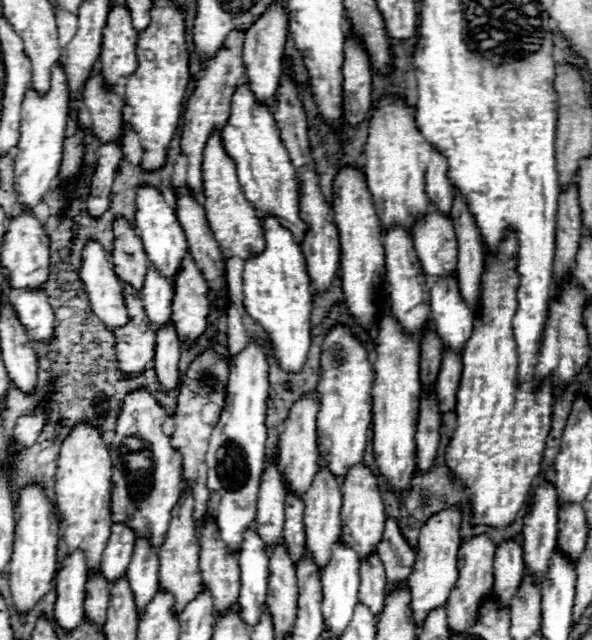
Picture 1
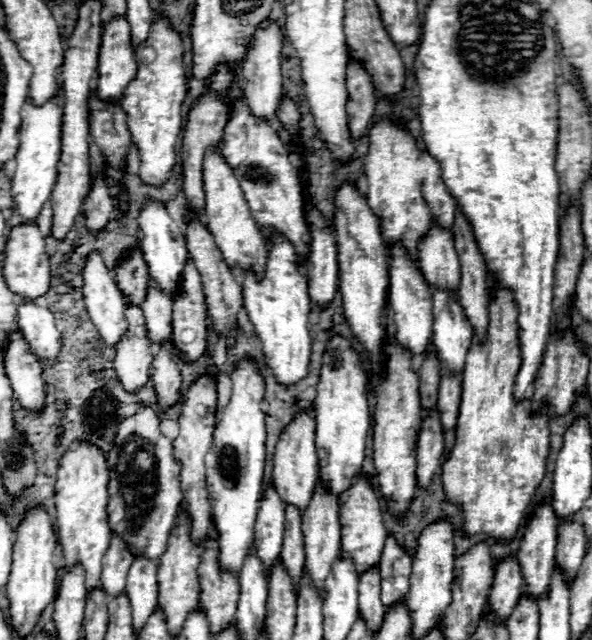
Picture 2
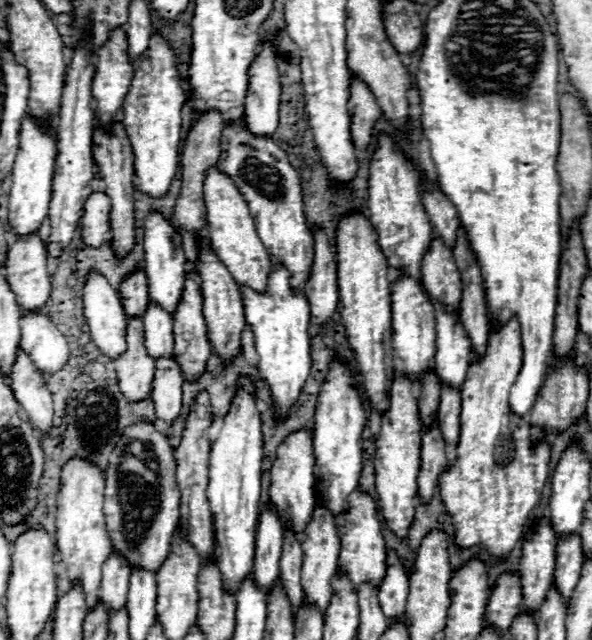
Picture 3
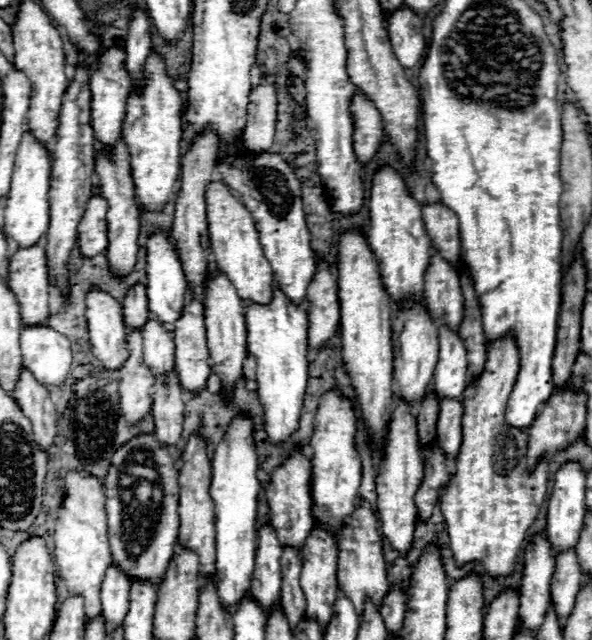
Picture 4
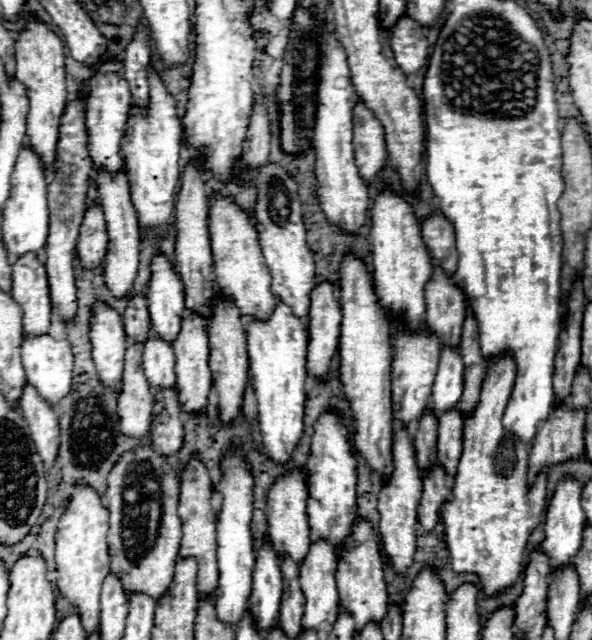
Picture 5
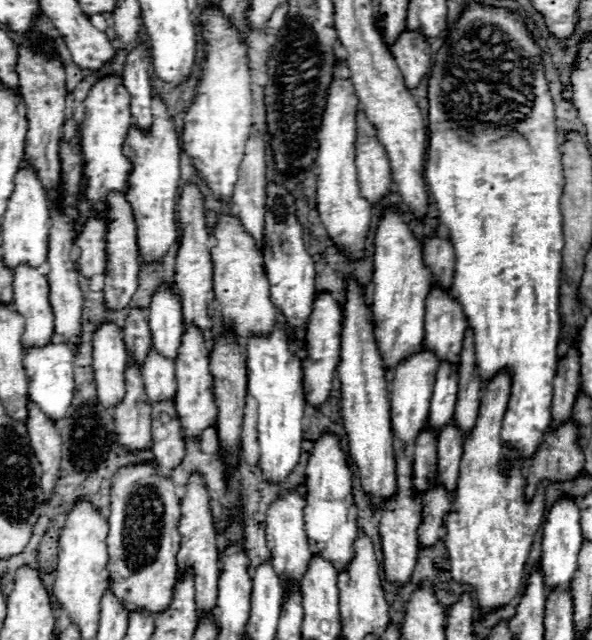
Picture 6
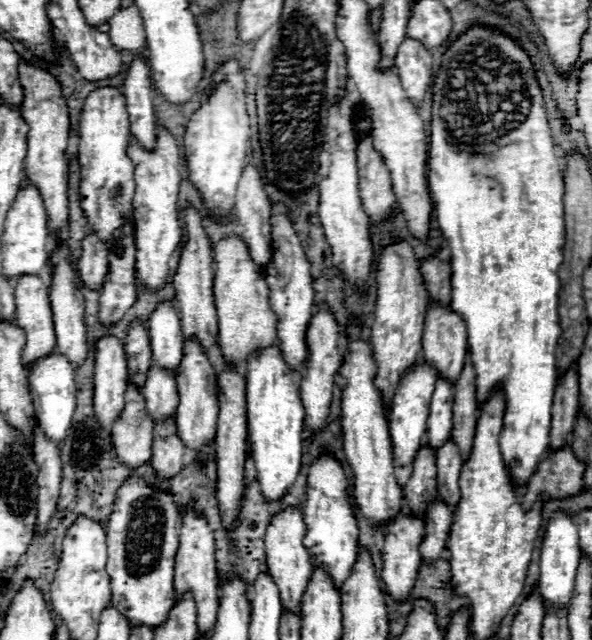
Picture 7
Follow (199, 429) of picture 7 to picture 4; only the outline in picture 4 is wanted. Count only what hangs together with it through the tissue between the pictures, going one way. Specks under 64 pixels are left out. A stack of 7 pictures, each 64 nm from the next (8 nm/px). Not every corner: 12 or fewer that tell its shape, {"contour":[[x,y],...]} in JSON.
{"contour":[[194,296],[174,330],[182,388],[210,376],[204,306]]}

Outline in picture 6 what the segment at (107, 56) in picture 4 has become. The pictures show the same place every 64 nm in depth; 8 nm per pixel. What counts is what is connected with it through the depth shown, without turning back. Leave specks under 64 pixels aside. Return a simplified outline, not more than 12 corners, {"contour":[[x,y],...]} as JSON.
{"contour":[[106,74],[80,122],[86,190],[106,218],[110,190],[128,190],[122,154],[132,124],[122,76]]}

